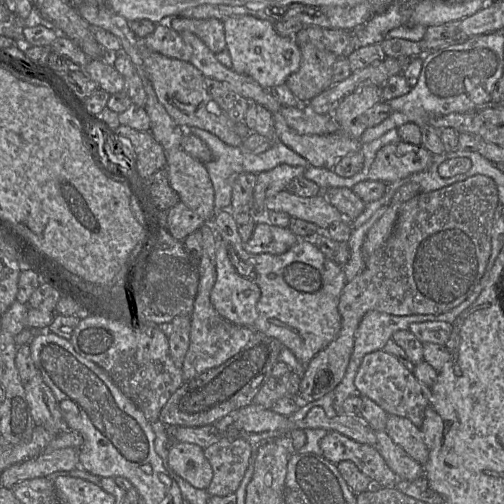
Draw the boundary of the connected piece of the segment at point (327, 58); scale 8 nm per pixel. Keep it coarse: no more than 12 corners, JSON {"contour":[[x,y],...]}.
{"contour":[[300,45],[301,65],[286,85],[306,104],[332,85],[337,56]]}

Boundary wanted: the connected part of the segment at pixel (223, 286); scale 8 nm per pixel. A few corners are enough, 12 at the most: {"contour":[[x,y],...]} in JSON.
{"contour":[[218,235],[212,305],[253,327],[260,288],[237,273]]}

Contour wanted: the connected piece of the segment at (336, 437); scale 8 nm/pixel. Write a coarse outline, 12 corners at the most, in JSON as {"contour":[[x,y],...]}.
{"contour":[[330,431],[321,439],[331,463],[354,463],[371,485],[395,486],[397,476],[373,446]]}

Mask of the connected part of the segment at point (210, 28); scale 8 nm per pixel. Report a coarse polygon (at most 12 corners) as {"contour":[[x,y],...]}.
{"contour":[[175,16],[170,27],[190,31],[217,54],[226,49],[223,21]]}

